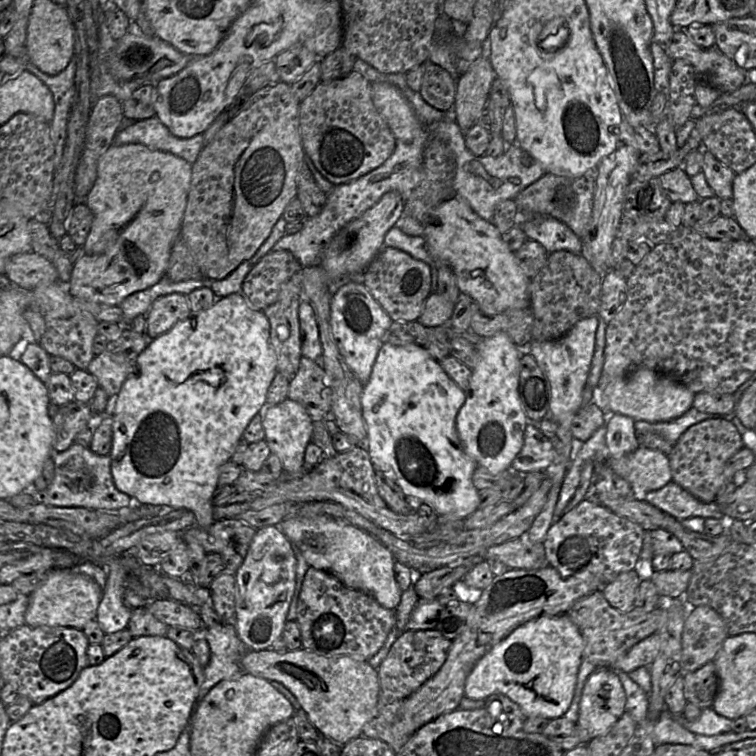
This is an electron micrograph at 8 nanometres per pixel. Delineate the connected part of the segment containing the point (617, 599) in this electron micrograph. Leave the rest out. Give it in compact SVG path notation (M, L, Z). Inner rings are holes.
M639 569L622 573L603 586L602 593L613 608L621 612L627 612L634 608L634 600L640 583Z

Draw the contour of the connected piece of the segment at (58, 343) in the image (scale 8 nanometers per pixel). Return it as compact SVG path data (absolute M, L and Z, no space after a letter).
M82 314L69 318L47 318L39 344L50 356L60 356L73 363L76 369L87 370L95 357L93 341L98 323L89 315Z

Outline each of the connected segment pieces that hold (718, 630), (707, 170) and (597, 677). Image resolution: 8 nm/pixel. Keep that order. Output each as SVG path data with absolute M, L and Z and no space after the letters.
M707 605L690 607L686 615L681 648L681 672L691 672L713 661L728 631L723 618Z
M703 151L701 170L709 186L719 199L732 199L733 180L736 175L730 168L722 164L712 153Z
M609 668L596 669L587 678L576 722L582 743L605 734L625 712L626 694L617 673Z

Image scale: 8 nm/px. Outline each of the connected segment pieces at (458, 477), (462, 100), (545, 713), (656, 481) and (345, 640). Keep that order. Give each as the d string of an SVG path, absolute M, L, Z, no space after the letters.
M384 342L361 394L367 450L374 468L387 474L406 496L428 503L440 516L465 518L479 507L478 490L472 483L477 464L465 453L455 426L456 415L465 399L466 392L446 374L425 347L415 343Z
M487 37L482 43L481 55L457 79L452 115L462 132L477 122L488 102L490 88L496 77L489 55Z
M567 613L558 614L558 615L541 615L541 616L535 617L517 626L502 640L494 644L491 648L489 648L486 651L486 653L479 660L477 660L477 662L473 665L471 671L466 677L465 684L464 684L464 694L466 697L476 701L486 701L491 695L500 693L508 696L512 701L517 703L527 717L541 716L548 720L562 717L568 710L572 701L572 697L573 697L573 693L574 693L575 685L577 681L578 670L583 660L584 647L585 647L584 639L578 627L573 623L573 621L570 619Z
M639 446L621 457L607 456L604 461L630 484L634 495L644 495L672 481L668 456L659 450Z
M309 567L300 592L297 619L302 648L326 656L348 655L369 660L396 625L395 609L380 605L370 594L345 586L330 573Z

